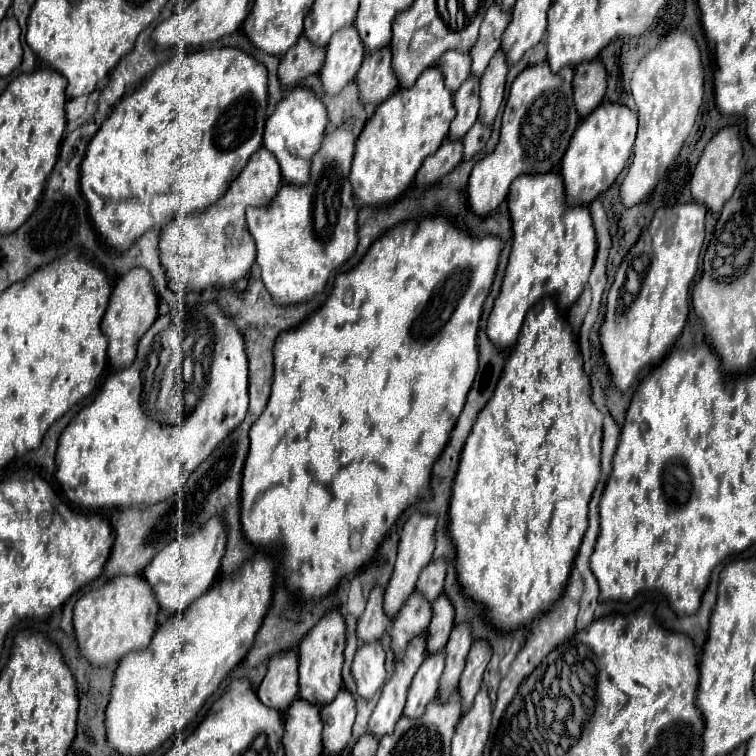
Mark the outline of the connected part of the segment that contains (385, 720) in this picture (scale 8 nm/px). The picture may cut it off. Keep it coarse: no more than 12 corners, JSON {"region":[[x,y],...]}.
{"region":[[414,638],[370,716],[370,734],[394,732],[410,682],[426,654]]}

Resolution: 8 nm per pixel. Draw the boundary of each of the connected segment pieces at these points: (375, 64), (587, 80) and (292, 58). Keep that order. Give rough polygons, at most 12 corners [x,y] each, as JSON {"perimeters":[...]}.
{"perimeters":[[[390,48],[368,54],[356,74],[360,104],[398,90]],[[600,60],[574,68],[574,106],[588,116],[604,98]],[[306,36],[282,56],[278,78],[294,86],[322,68],[324,50]]]}

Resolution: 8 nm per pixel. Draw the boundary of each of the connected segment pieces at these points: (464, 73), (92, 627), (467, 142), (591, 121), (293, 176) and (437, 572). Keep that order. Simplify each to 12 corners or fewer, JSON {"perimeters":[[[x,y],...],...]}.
{"perimeters":[[[448,50],[438,64],[450,92],[470,76],[470,56]],[[116,576],[74,606],[92,666],[148,648],[160,606],[142,576]],[[476,122],[462,140],[464,160],[486,146],[490,128]],[[600,104],[562,158],[568,206],[588,206],[630,158],[636,114]],[[294,88],[266,120],[264,146],[290,184],[310,182],[328,112]],[[432,560],[416,582],[434,602],[442,594],[446,562]]]}

